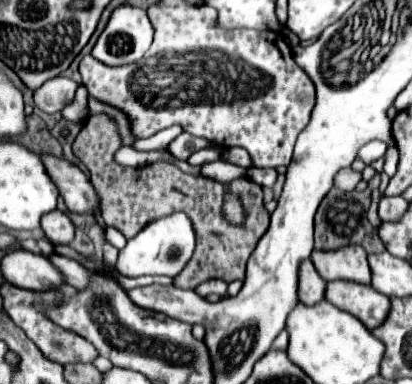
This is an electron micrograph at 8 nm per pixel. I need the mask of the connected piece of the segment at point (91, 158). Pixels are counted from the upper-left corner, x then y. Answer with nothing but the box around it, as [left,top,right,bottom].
[72,115,270,289]

